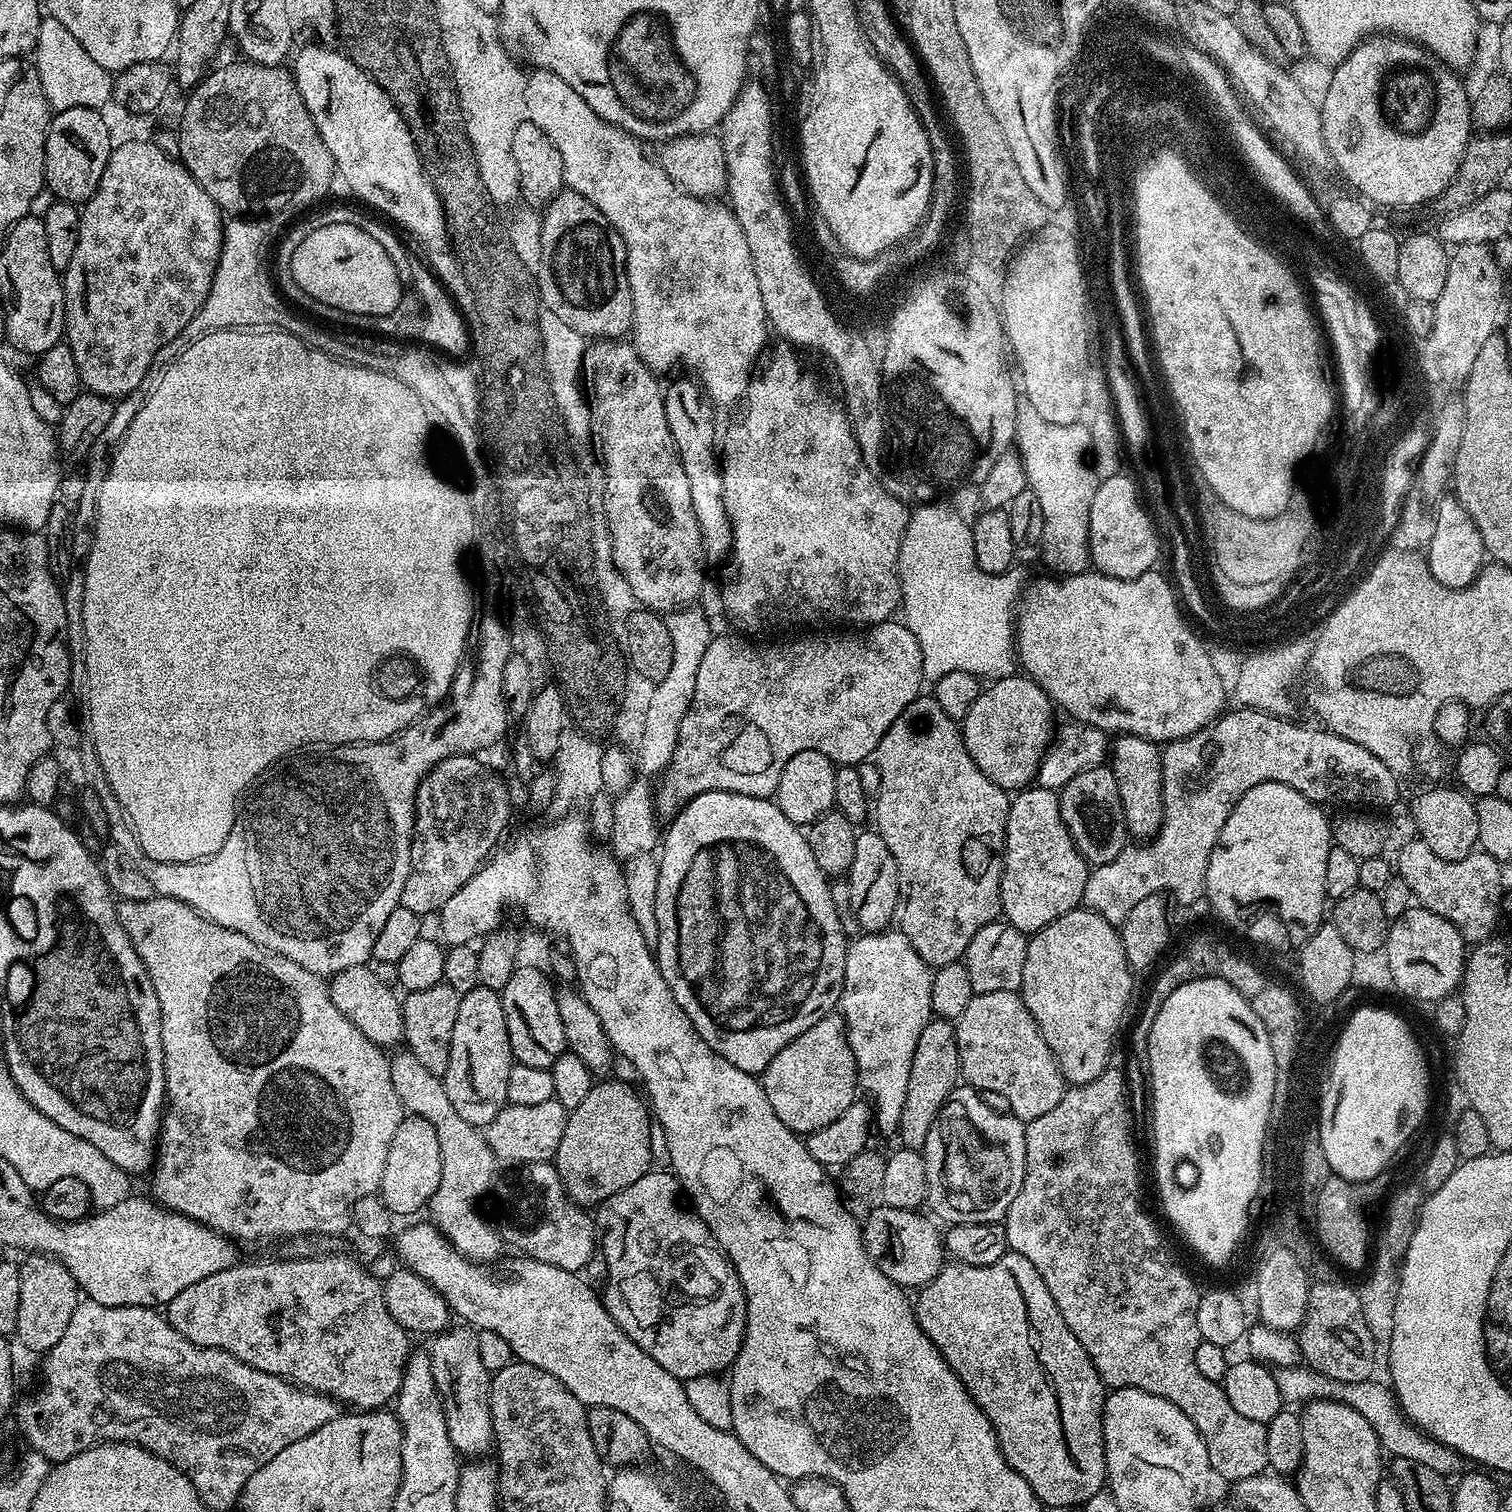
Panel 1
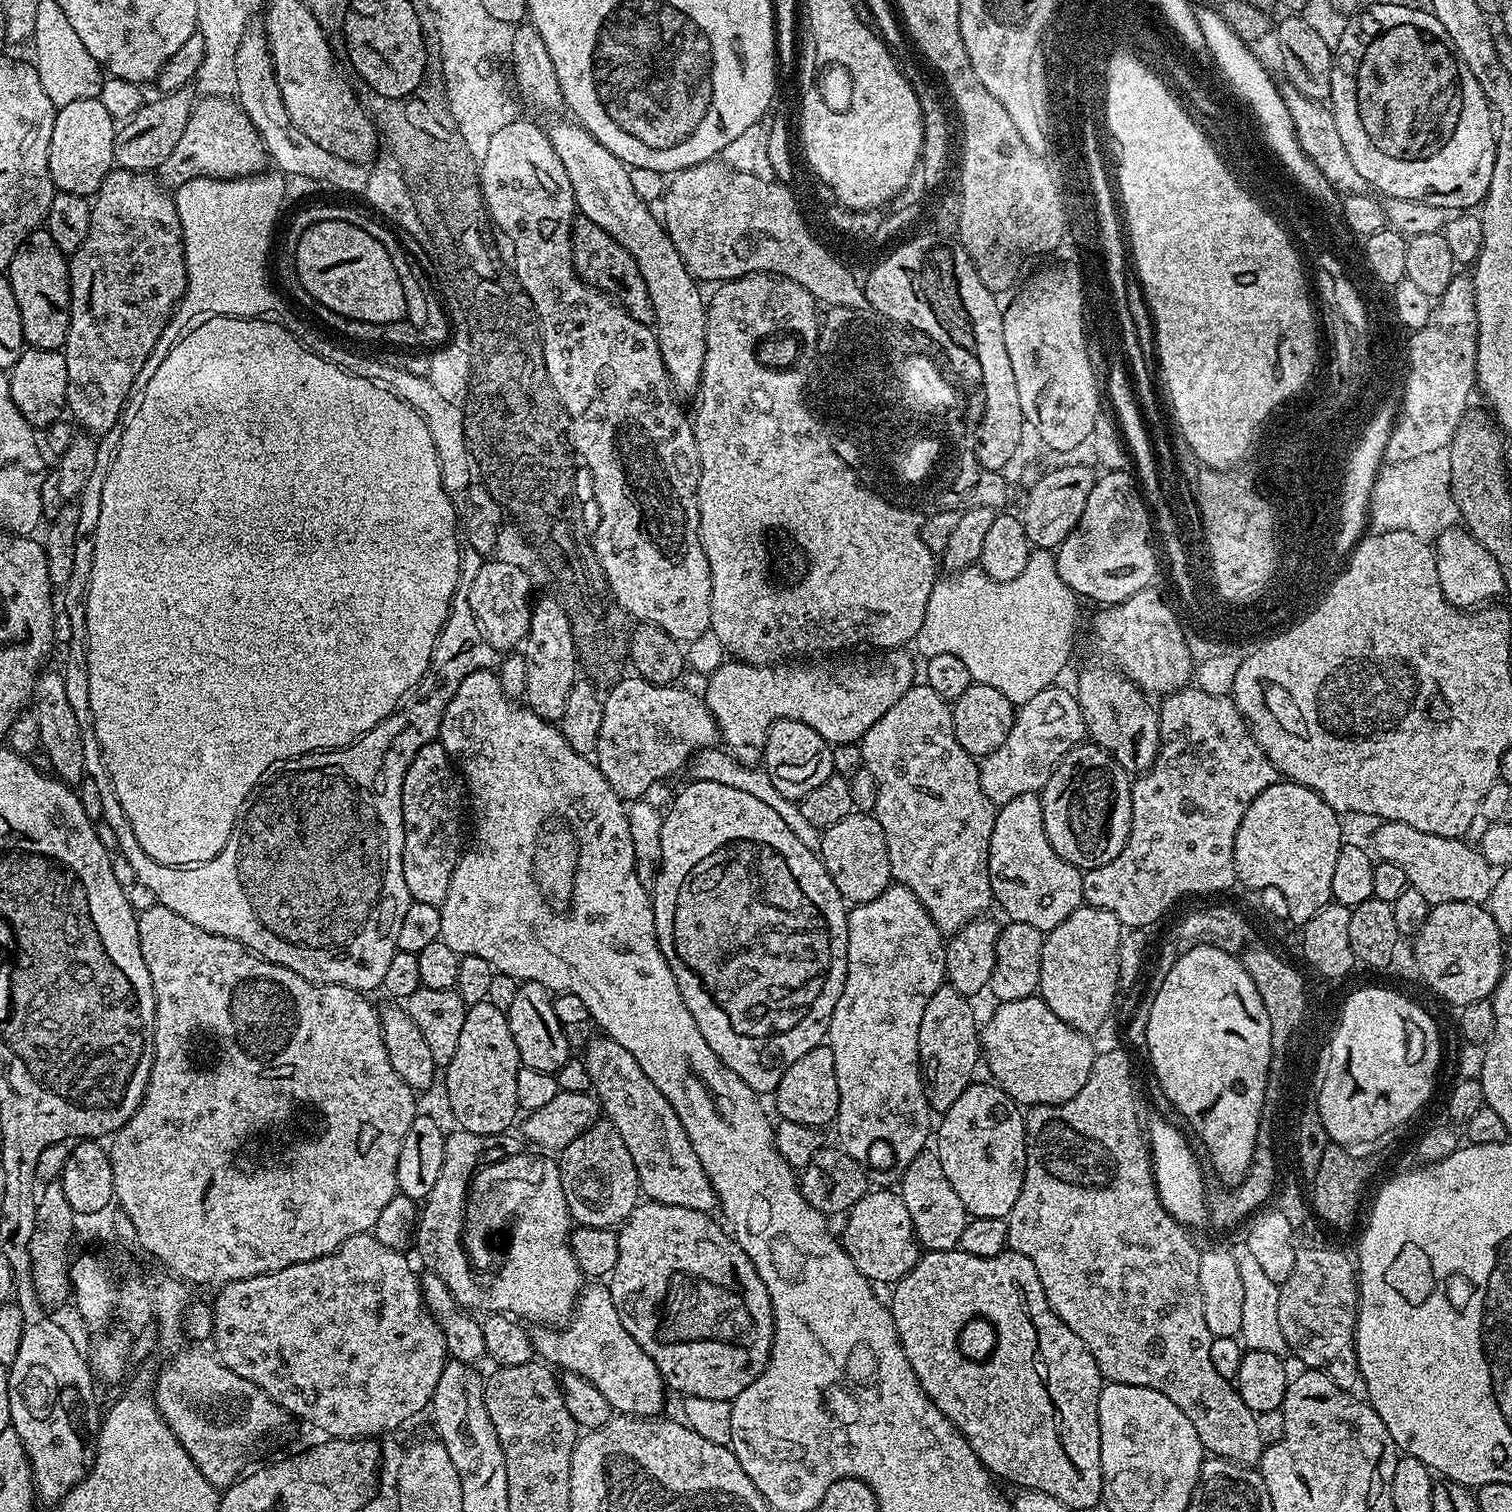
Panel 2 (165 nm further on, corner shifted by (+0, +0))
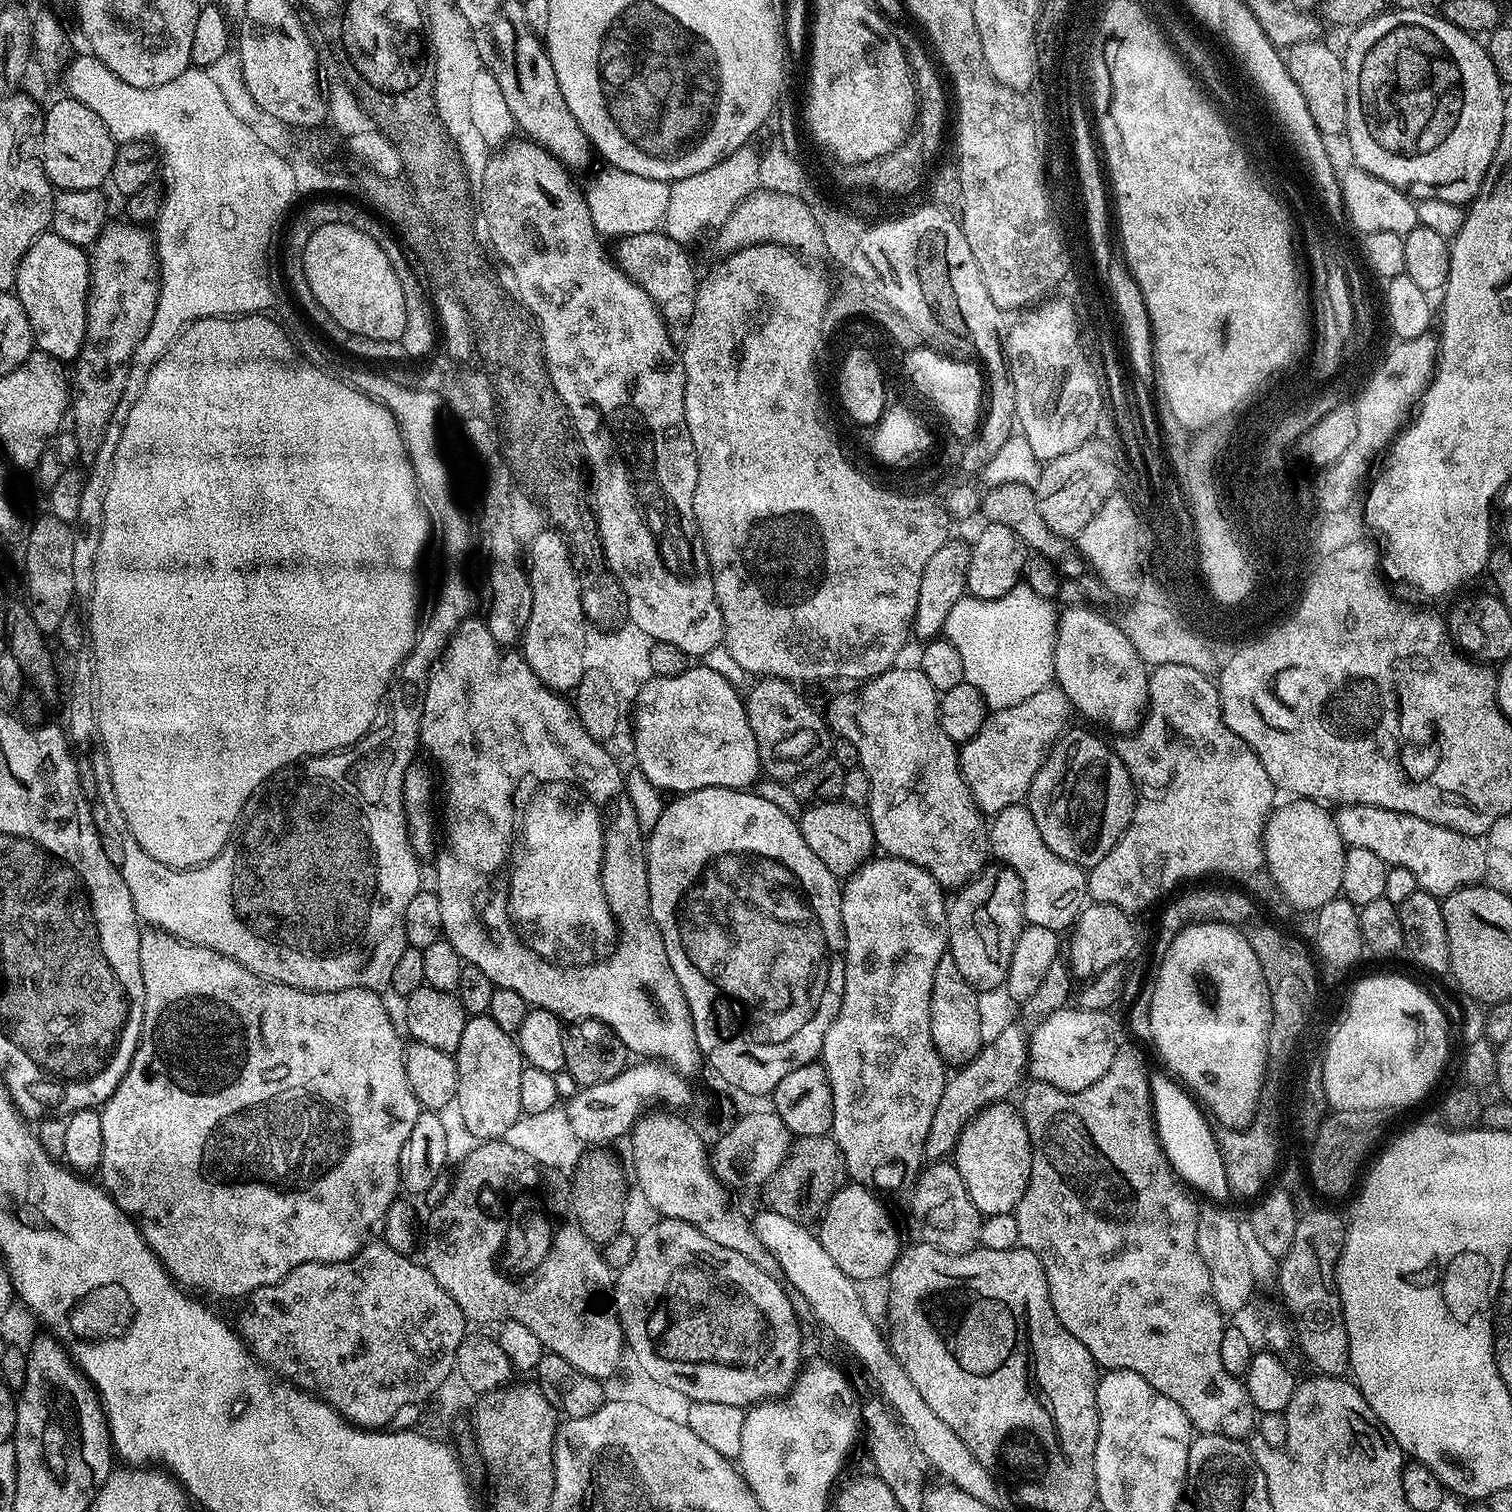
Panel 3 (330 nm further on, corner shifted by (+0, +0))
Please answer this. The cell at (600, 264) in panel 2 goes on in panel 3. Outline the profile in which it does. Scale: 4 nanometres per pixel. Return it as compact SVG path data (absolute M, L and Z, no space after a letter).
M663 230L625 236L614 248L614 259L623 272L630 277L660 309L665 321L684 320L691 321L694 314L694 302L698 287L698 272L692 265L692 256L685 245L668 237Z

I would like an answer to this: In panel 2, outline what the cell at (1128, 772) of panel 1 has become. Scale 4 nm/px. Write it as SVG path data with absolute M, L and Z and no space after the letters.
M1092 664L1081 670L1080 677L1076 680L1076 688L1074 687L1074 695L1080 704L1084 726L1091 743L1105 748L1129 774L1149 772L1160 752L1160 714L1157 705L1148 701L1151 699L1143 690L1115 667L1103 668L1100 664Z

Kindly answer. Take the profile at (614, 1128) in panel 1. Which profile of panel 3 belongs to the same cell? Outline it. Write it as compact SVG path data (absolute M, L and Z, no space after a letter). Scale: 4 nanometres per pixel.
M600 1146L585 1151L570 1180L572 1212L576 1215L578 1223L581 1224L586 1238L592 1240L597 1246L609 1244L619 1232L625 1231L626 1228L624 1224L624 1172L620 1169L619 1164L604 1151L606 1150Z

